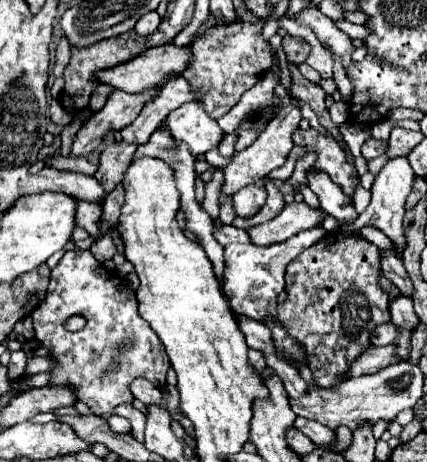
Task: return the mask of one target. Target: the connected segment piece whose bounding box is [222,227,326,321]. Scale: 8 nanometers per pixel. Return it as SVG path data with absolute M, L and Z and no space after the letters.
M322 227L306 229L306 233L298 233L290 237L290 241L284 241L282 245L270 245L266 249L258 245L240 245L240 243L230 243L224 247L224 271L222 271L222 291L226 291L226 297L230 301L230 309L240 317L256 319L256 321L266 321L278 319L276 313L276 297L278 293L284 291L284 273L286 265L296 259L304 249L312 247L322 239L326 231Z

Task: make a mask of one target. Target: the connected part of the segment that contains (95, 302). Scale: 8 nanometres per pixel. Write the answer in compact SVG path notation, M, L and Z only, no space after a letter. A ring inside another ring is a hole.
M74 249L64 253L52 269L44 301L40 301L30 317L34 321L34 339L56 361L56 367L48 371L48 385L68 385L76 399L86 403L94 415L102 417L112 413L120 403L132 403L130 383L136 377L148 379L158 389L166 387L170 359L162 341L140 317L134 291L128 283L98 263L90 251ZM72 315L86 319L86 325L76 333L64 329L66 319Z

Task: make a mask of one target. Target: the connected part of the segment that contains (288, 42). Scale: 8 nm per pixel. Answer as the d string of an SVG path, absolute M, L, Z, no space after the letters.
M284 35L282 37L282 49L286 51L286 57L290 63L304 63L310 55L310 45L308 41L304 39L298 39L298 37L290 37L290 35Z

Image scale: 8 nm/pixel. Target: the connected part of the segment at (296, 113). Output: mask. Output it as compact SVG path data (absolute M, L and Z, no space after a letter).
M296 105L280 107L278 113L276 113L276 117L266 125L266 129L260 133L260 137L248 149L244 149L238 155L234 155L226 167L222 167L224 183L222 183L218 201L222 201L224 197L232 197L234 193L238 193L240 189L244 189L246 185L252 185L252 183L264 179L270 171L282 167L284 161L286 161L286 157L288 157L288 153L294 147L294 143L290 141L290 133L294 133L294 129L298 129L300 119L302 119L302 113L300 113L300 109Z

